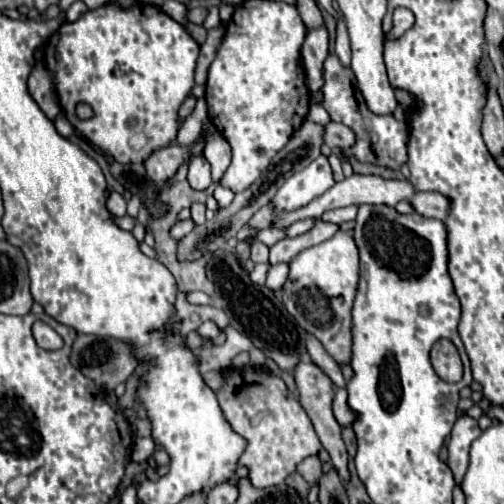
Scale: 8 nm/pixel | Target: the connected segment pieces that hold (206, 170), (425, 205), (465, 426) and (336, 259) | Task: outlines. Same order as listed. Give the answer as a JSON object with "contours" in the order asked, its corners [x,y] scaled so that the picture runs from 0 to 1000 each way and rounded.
{"contours":[[[[389,308],[373,319],[373,363],[393,379],[413,375],[421,367],[417,323],[405,315],[405,308]]],[[[829,379],[813,403],[825,411],[825,419],[841,431],[861,431],[861,435],[885,435],[893,395],[885,387],[873,387],[865,379]]],[[[913,823],[909,835],[901,839],[901,851],[897,851],[893,875],[889,875],[889,903],[893,903],[889,923],[893,923],[909,962],[917,958],[921,935],[929,927],[929,895],[933,895],[937,871],[944,871],[952,859],[956,855],[948,847],[948,835],[929,823]]],[[[671,458],[659,474],[599,498],[575,518],[575,546],[560,573],[563,609],[571,613],[571,621],[587,633],[587,641],[599,653],[607,653],[607,661],[623,665],[643,685],[651,704],[671,724],[690,724],[698,708],[698,601],[706,589],[706,569],[710,569],[710,490],[698,466]]]]}

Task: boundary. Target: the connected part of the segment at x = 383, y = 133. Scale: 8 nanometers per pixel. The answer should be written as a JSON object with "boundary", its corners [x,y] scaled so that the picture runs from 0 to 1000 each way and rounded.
{"boundary":[[[651,109],[643,121],[643,200],[639,212],[655,224],[659,240],[690,248],[706,264],[706,288],[687,296],[687,312],[706,312],[722,323],[762,327],[774,335],[794,335],[798,323],[806,323],[806,292],[810,292],[810,252],[806,244],[794,244],[780,228],[742,228],[730,220],[722,196],[714,192],[714,181],[706,173],[702,149],[671,121],[667,109]]]}

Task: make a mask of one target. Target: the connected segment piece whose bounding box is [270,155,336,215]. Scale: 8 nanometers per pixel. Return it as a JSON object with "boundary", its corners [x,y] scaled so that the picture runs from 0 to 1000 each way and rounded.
{"boundary":[[[639,308],[631,323],[615,323],[552,375],[552,383],[536,399],[536,407],[544,411],[544,427],[552,427],[556,419],[587,419],[587,411],[611,407],[619,395],[651,379],[663,363],[667,359],[659,351],[651,312]]]}

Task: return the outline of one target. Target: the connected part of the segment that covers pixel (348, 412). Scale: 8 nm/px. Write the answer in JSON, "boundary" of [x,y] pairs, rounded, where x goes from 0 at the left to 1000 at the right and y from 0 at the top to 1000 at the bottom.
{"boundary":[[[671,772],[663,784],[663,827],[675,843],[683,847],[698,847],[698,839],[706,835],[706,827],[698,823],[698,812],[690,808],[690,780],[687,772]]]}

